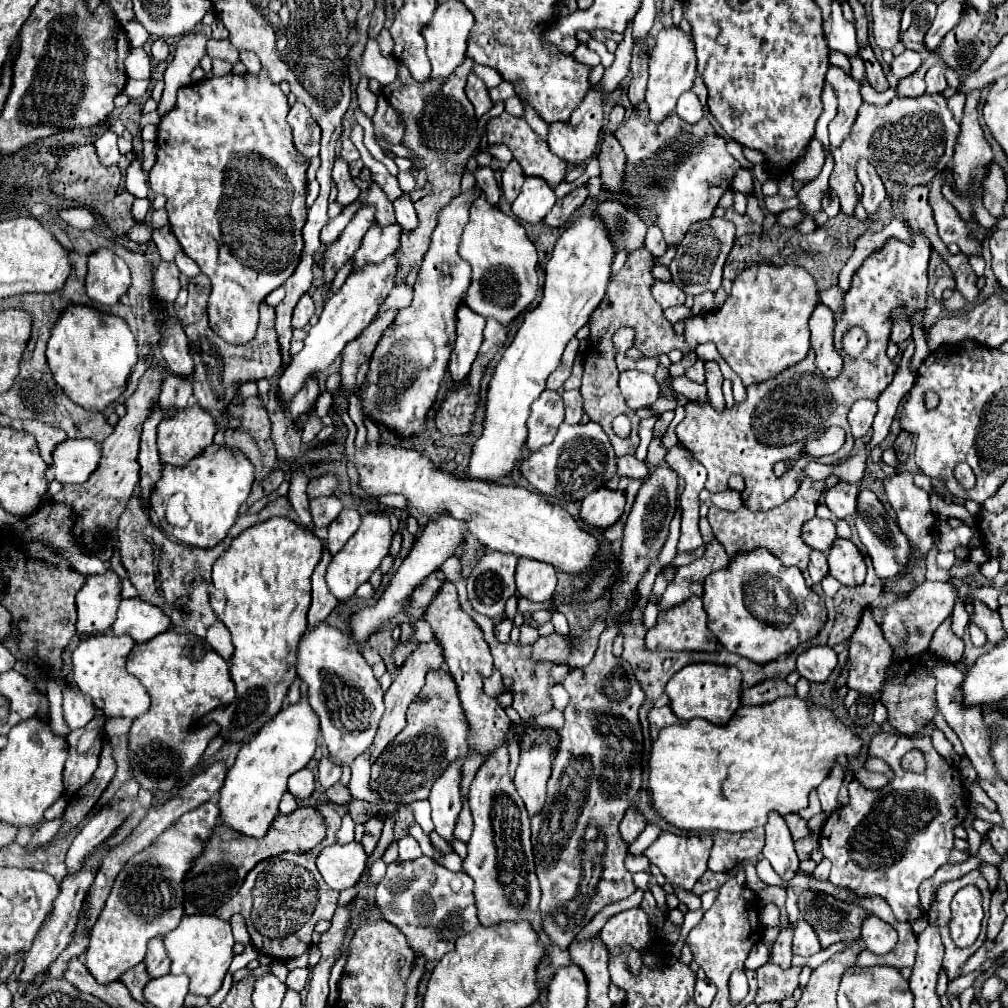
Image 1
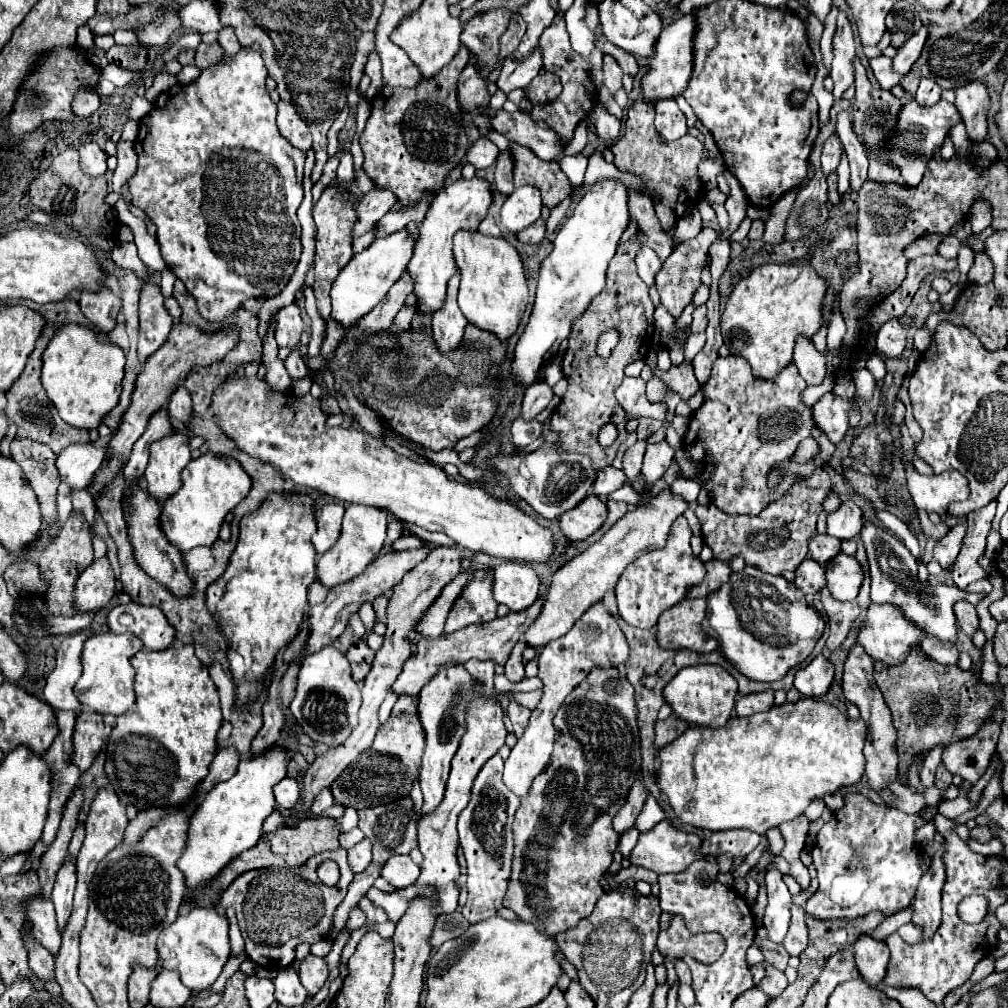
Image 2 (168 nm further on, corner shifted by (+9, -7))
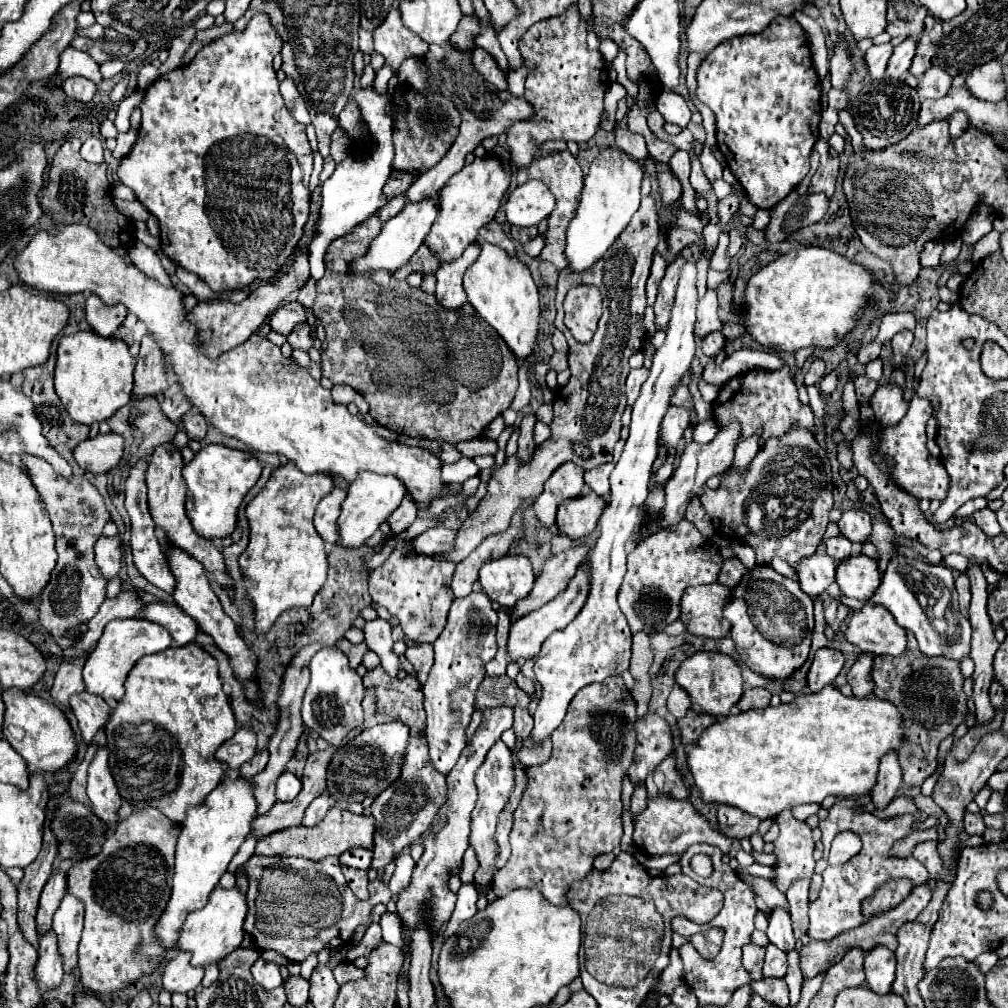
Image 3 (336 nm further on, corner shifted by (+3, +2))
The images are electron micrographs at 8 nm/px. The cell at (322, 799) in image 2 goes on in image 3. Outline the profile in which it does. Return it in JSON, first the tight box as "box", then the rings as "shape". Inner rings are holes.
{"box":[303,794,329,826],"shape":[[[321,794],[307,810],[305,810],[305,818],[303,818],[303,826],[315,826],[329,810],[329,794]]]}

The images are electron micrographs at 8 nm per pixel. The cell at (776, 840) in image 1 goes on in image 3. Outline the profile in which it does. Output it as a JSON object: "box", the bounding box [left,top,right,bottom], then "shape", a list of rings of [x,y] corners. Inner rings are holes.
{"box":[767,906,797,950],"shape":[[[781,906],[773,908],[773,912],[769,916],[767,936],[769,936],[771,944],[775,944],[781,950],[795,948],[797,942],[793,938],[793,926],[791,926],[791,914],[789,914],[789,910],[785,910]]]}

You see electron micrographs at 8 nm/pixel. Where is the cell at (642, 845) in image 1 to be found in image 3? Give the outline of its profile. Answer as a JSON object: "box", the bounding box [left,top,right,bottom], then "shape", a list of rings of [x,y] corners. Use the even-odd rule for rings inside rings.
{"box":[645,756,689,800],"shape":[[[669,756],[665,758],[653,774],[647,776],[647,782],[645,782],[647,794],[651,798],[657,798],[657,796],[669,796],[669,798],[675,798],[675,800],[685,800],[689,796],[689,790],[685,788],[677,768],[675,768],[675,758]]]}

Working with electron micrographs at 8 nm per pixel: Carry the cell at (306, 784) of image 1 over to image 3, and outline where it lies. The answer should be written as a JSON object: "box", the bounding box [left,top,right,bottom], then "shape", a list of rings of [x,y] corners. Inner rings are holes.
{"box":[277,770,301,802],"shape":[[[285,770],[277,780],[277,800],[283,802],[293,800],[299,792],[301,792],[301,780],[293,772]]]}

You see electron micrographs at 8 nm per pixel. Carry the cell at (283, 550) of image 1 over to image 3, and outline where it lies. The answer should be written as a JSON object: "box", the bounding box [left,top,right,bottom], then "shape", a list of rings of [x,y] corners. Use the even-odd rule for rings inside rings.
{"box":[239,464,333,634],"shape":[[[293,464],[279,466],[271,478],[267,480],[265,488],[247,504],[247,520],[249,520],[249,544],[245,552],[239,556],[239,568],[245,582],[247,598],[253,602],[255,608],[255,632],[267,634],[275,620],[293,608],[309,608],[313,596],[321,590],[327,578],[327,556],[325,556],[325,542],[317,536],[313,528],[315,510],[325,494],[333,490],[331,476],[305,476],[293,468]]]}

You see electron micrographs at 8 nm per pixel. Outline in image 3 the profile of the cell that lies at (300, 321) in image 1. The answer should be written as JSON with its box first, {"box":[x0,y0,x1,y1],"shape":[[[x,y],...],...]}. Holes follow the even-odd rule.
{"box":[269,300,307,336],"shape":[[[287,300],[283,302],[273,314],[271,314],[271,322],[269,326],[283,334],[283,336],[289,336],[289,332],[293,332],[299,324],[305,324],[307,322],[307,312],[305,308],[297,302],[297,300]]]}

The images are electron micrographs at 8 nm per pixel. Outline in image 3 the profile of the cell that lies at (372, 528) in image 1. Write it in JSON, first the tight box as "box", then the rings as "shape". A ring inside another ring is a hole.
{"box":[337,472,405,550],"shape":[[[363,472],[361,480],[357,480],[357,484],[349,486],[347,498],[341,506],[341,516],[337,522],[337,526],[339,526],[337,546],[345,548],[345,550],[365,546],[365,542],[379,530],[379,526],[397,510],[403,496],[405,496],[405,488],[395,476],[377,476],[373,472],[371,474]]]}

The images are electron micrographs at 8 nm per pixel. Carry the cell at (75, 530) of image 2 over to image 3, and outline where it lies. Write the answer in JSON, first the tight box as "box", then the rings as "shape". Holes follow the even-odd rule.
{"box":[21,454,109,648],"shape":[[[21,454],[21,462],[27,468],[27,474],[31,476],[35,488],[39,490],[49,518],[53,522],[53,532],[57,538],[57,566],[51,572],[49,584],[41,592],[41,606],[39,606],[39,622],[45,626],[57,640],[61,648],[69,648],[73,642],[65,638],[65,632],[71,626],[83,626],[87,624],[95,614],[97,608],[105,600],[105,584],[107,580],[101,576],[97,564],[93,546],[97,538],[101,536],[103,526],[109,522],[109,512],[103,504],[101,494],[97,488],[81,476],[63,478],[59,476],[53,466],[35,454]]]}

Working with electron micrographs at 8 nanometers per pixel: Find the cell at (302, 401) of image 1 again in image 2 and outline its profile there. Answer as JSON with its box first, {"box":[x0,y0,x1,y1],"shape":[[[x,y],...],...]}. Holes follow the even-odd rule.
{"box":[285,349,307,379],"shape":[[[293,349],[289,353],[289,357],[285,359],[285,367],[287,367],[291,379],[301,379],[301,377],[307,375],[307,365],[305,365],[303,355],[299,353],[299,349]]]}

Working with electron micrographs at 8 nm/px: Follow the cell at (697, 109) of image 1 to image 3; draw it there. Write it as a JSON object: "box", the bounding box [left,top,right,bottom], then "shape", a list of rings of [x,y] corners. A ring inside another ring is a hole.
{"box":[657,88,691,128],"shape":[[[659,88],[657,92],[657,110],[661,112],[661,116],[665,118],[665,122],[677,124],[681,128],[685,128],[691,120],[691,110],[689,110],[689,102],[677,94],[671,88]]]}

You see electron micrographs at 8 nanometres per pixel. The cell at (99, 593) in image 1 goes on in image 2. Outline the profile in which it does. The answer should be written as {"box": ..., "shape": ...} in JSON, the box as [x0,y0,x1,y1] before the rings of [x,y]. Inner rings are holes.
{"box":[75,557,115,613],"shape":[[[107,557],[95,559],[77,579],[75,611],[87,613],[103,609],[115,595],[115,575]]]}

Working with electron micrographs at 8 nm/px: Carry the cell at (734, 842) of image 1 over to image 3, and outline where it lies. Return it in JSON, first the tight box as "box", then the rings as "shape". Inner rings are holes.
{"box":[717,808,761,840],"shape":[[[717,808],[717,820],[719,830],[731,840],[751,838],[755,832],[759,832],[761,822],[747,812],[737,812],[737,808]]]}

